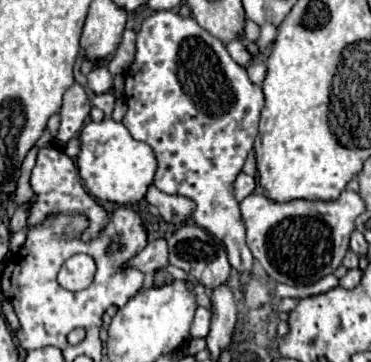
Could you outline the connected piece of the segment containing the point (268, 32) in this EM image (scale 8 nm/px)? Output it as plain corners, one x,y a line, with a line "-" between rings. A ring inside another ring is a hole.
264,24
260,40
256,42
258,48
260,48
260,52
266,52
266,46
270,46
274,42
274,38
276,38
276,28
272,24

